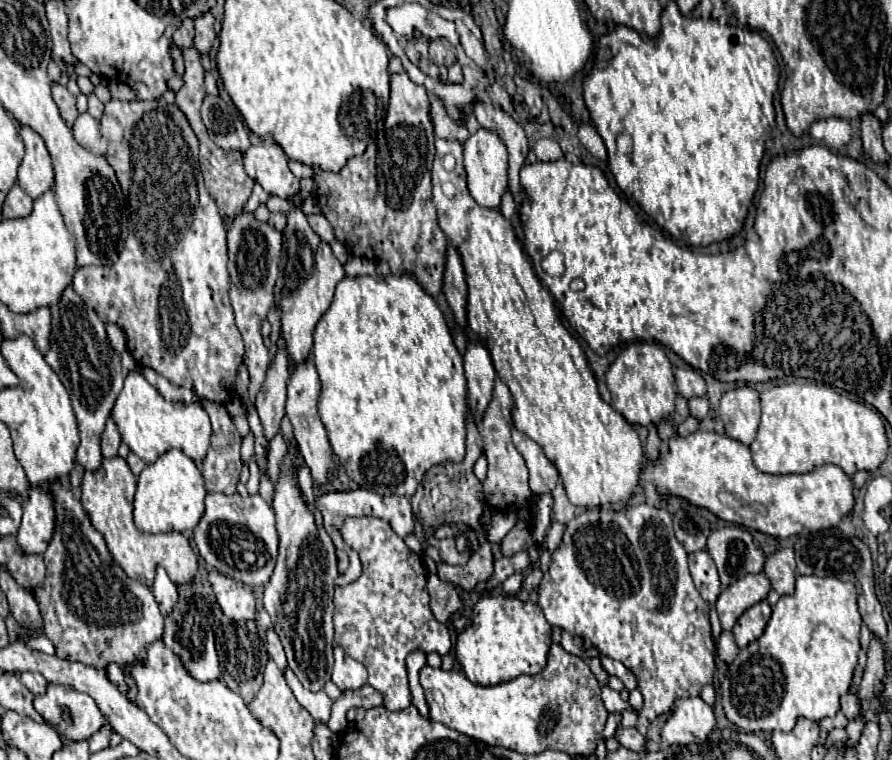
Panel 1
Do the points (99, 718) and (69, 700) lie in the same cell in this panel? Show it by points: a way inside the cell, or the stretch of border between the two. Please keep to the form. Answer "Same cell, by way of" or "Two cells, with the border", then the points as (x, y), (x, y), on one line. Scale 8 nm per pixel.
Same cell, by way of (84, 709)

